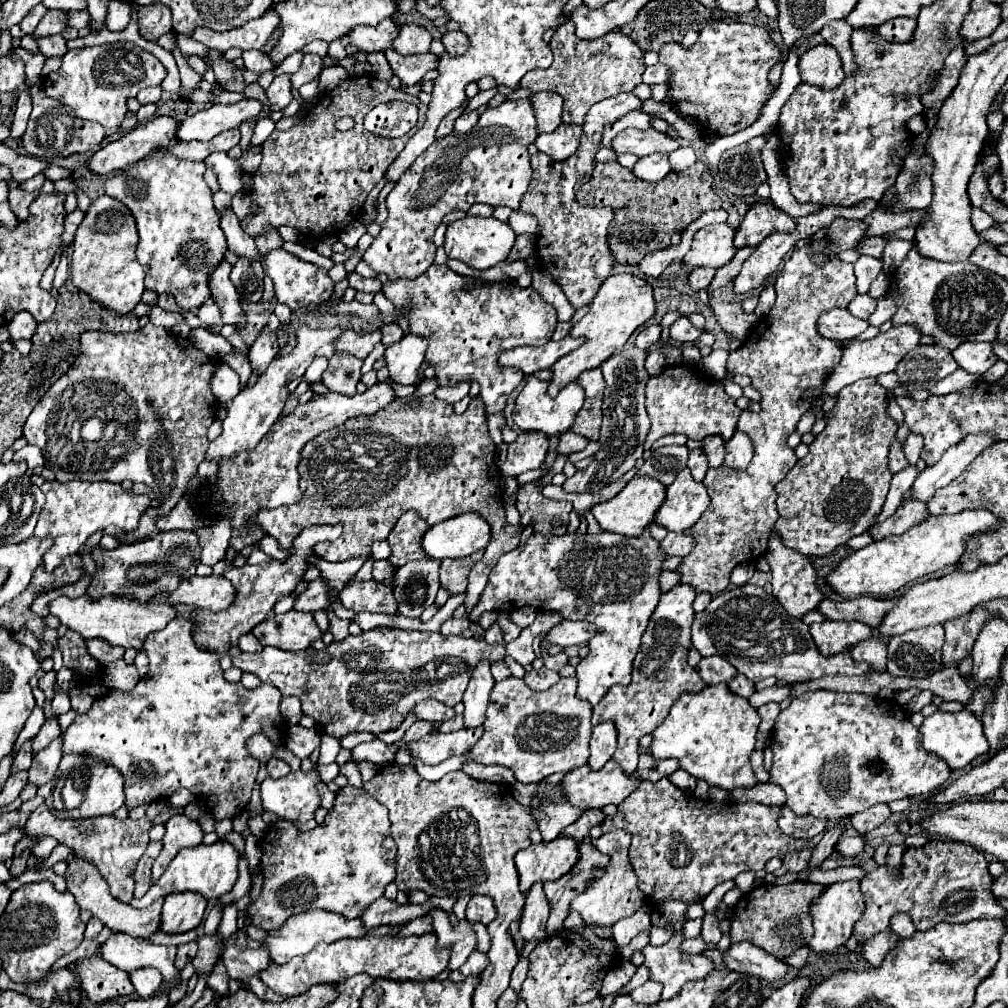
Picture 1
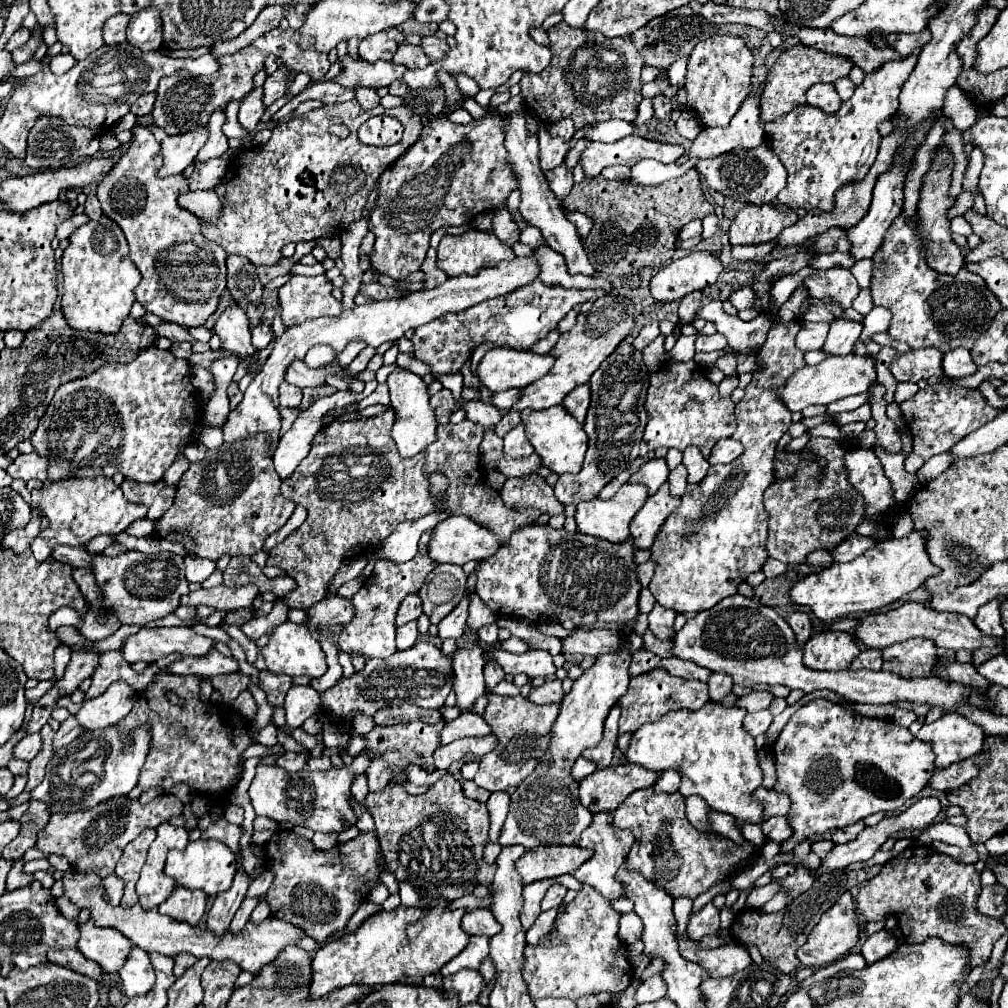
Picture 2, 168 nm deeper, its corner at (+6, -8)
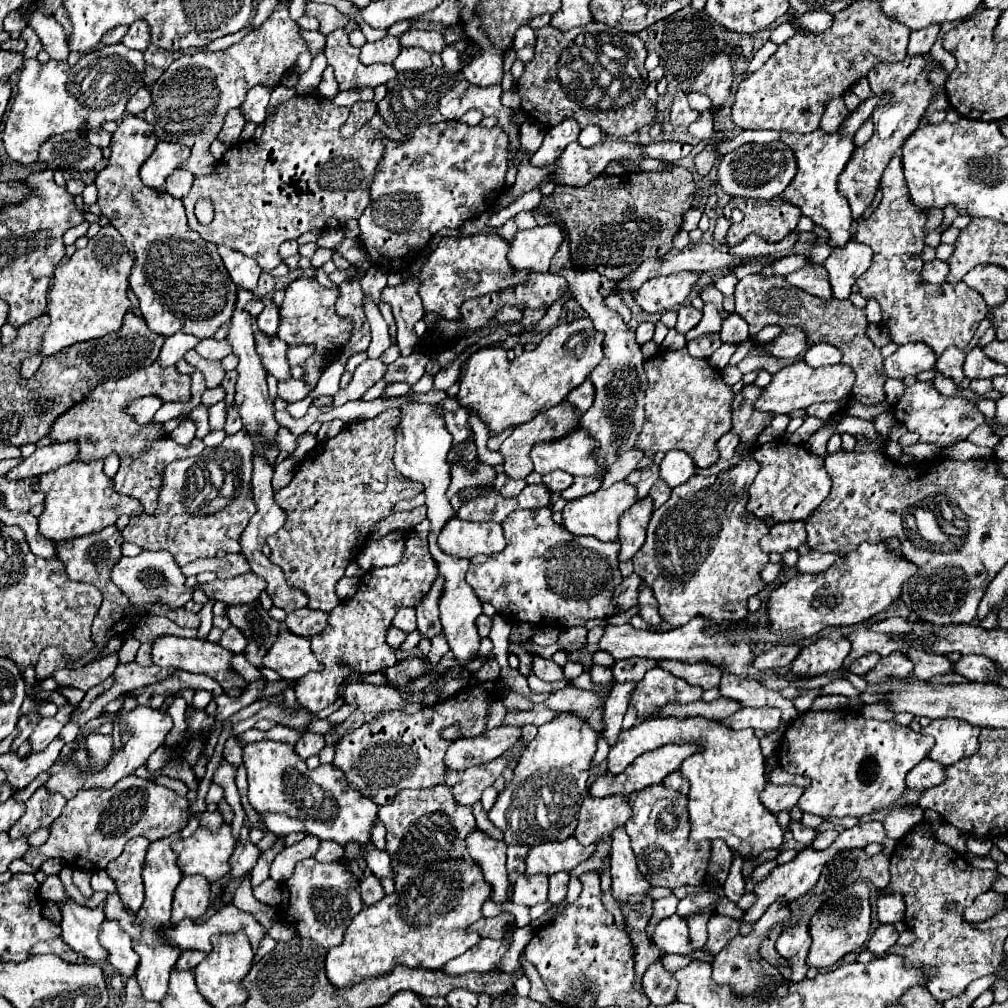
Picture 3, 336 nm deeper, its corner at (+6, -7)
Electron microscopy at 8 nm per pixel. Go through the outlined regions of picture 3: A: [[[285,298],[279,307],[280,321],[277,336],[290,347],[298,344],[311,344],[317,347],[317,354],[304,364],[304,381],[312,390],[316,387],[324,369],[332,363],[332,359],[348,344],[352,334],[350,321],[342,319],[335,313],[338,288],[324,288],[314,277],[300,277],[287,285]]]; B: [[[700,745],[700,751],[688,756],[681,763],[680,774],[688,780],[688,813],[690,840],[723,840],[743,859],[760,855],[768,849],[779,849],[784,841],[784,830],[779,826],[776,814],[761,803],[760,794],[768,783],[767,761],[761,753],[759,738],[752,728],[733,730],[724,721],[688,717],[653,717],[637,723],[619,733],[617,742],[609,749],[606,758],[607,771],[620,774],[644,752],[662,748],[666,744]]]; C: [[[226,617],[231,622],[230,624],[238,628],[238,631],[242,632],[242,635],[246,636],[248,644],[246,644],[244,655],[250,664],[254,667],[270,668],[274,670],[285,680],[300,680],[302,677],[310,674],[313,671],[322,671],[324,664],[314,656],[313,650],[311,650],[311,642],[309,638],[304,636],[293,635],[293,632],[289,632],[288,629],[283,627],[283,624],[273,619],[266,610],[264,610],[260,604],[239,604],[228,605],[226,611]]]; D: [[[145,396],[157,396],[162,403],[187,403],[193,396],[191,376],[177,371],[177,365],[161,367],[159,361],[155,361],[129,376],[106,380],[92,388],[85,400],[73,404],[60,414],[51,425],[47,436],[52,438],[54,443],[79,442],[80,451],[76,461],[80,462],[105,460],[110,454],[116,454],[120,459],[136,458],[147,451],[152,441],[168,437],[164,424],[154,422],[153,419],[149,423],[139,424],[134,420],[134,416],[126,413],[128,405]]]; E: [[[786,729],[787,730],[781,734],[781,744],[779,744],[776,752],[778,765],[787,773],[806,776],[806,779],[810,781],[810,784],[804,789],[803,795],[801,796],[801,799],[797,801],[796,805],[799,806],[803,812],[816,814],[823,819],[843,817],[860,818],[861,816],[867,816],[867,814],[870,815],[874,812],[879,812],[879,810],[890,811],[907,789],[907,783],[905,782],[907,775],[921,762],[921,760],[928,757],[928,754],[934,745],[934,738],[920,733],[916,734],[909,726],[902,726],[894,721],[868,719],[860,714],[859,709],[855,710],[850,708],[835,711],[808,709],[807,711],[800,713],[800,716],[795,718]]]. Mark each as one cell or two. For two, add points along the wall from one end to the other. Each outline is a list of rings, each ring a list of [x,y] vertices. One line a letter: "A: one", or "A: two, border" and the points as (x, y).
A: one
B: one
C: two, border (283, 627), (279, 630), (274, 641), (261, 659), (263, 665)
D: one
E: one

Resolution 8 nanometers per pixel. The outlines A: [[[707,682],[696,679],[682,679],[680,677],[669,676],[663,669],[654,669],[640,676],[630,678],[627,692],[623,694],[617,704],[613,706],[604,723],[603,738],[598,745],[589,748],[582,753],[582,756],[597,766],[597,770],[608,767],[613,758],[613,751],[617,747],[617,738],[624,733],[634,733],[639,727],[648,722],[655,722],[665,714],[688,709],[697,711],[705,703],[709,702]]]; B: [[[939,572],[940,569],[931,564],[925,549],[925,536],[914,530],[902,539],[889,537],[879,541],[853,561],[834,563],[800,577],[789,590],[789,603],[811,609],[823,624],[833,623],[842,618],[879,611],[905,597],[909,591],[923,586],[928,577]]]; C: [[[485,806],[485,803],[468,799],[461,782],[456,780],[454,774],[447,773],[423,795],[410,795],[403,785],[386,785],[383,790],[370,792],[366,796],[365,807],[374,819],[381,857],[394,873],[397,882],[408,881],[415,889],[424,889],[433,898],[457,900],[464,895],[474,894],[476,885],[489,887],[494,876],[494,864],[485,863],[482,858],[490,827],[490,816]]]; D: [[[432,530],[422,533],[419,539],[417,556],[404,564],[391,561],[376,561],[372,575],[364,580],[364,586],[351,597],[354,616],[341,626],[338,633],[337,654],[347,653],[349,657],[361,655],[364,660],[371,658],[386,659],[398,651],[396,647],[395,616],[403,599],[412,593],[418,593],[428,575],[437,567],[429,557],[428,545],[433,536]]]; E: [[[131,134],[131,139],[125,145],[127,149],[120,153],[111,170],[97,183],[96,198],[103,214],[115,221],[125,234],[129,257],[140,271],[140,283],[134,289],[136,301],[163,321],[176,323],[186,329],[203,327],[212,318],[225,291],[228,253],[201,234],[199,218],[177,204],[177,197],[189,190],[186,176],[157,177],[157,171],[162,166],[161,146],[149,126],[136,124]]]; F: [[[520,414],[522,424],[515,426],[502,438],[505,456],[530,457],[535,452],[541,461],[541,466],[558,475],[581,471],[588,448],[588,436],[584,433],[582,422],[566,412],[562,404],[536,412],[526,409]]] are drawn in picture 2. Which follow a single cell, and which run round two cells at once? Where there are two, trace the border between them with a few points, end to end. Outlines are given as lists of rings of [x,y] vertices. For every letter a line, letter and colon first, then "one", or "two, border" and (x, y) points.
A: two, border (616, 705), (620, 709), (617, 721), (620, 734)
B: one
C: one
D: one
E: one
F: two, border (521, 424), (525, 428), (526, 436), (534, 451)

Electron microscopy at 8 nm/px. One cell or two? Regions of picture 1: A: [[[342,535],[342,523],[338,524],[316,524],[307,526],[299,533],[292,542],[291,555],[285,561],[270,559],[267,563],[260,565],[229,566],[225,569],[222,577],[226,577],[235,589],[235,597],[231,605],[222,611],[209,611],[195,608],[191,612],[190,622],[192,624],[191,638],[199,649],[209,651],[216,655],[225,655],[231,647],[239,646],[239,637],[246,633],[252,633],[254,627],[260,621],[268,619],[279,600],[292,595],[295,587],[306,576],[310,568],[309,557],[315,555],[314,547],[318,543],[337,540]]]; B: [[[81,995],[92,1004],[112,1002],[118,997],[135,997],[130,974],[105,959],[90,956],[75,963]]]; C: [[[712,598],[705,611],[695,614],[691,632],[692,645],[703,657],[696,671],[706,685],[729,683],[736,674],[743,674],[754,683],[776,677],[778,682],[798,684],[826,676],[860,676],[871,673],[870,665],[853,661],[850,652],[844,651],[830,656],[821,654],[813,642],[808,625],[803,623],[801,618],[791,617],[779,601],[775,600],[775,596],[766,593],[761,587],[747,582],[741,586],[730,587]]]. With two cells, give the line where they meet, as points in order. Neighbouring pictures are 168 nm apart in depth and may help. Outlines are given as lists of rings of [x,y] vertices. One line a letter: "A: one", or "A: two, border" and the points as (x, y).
A: one
B: one
C: two, border (703, 657), (710, 655), (722, 656), (738, 673)

